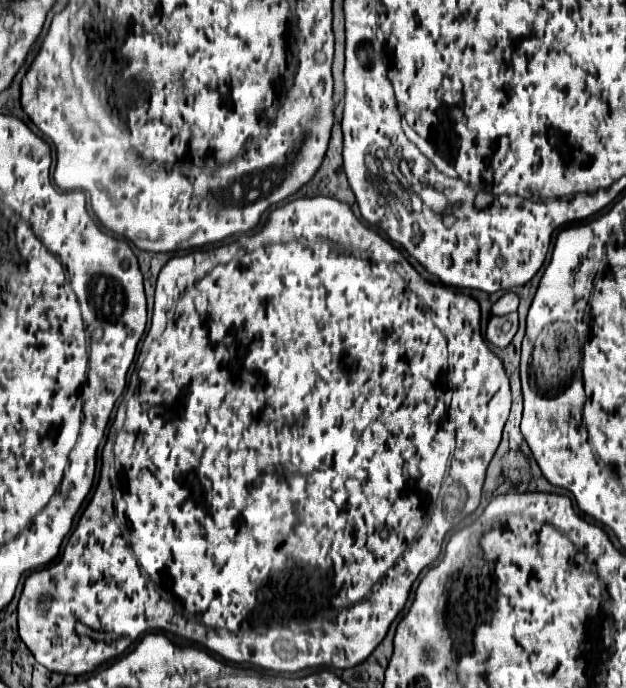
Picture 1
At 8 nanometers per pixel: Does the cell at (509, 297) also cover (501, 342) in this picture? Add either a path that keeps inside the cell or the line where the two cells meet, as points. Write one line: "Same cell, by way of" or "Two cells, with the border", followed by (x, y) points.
Two cells, with the border (492, 315), (505, 316), (506, 314), (517, 312)

